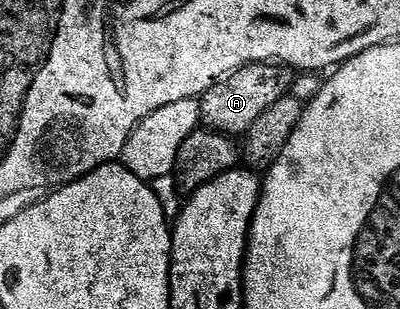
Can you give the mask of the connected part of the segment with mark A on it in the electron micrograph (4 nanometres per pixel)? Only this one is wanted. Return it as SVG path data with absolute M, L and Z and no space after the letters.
M255 62L238 67L235 72L226 73L223 80L206 91L204 97L204 124L216 132L235 138L245 137L246 131L275 102L280 102L290 91L295 73L286 65L277 62Z

